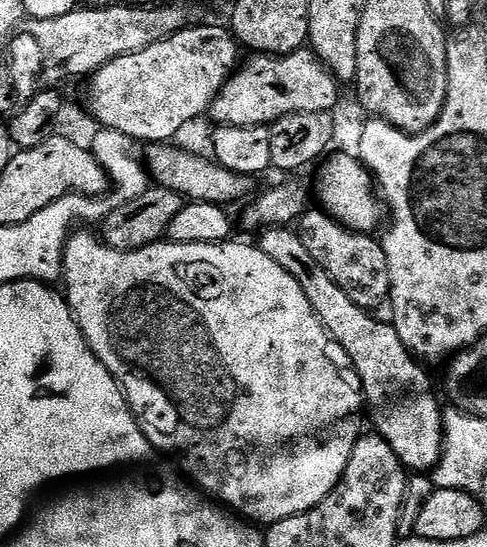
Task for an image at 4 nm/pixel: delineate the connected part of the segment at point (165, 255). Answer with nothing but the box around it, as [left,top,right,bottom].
[61,229,364,523]

